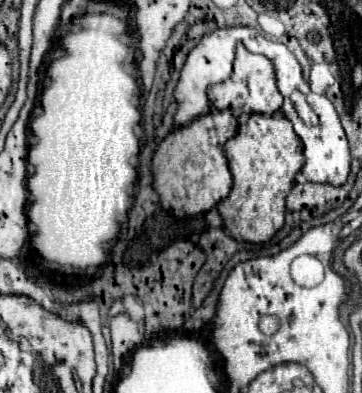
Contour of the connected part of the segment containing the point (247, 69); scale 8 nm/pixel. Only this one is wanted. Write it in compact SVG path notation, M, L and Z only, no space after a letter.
M238 44L236 48L238 60L234 64L234 78L220 82L216 86L208 88L208 98L214 108L226 110L232 108L236 98L240 96L240 114L274 114L282 106L282 94L276 86L276 72L272 68L272 62L266 56L252 54L246 50L244 44Z

